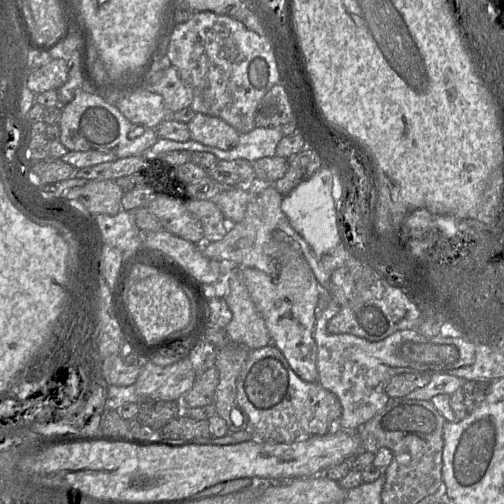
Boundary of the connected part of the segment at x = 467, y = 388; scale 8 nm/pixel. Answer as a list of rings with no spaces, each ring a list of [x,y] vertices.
[[[470,380],[450,395],[450,405],[456,422],[464,420],[485,399],[490,391],[492,381]]]

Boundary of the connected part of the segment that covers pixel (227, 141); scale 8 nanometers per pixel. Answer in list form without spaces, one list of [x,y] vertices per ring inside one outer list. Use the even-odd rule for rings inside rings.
[[[196,113],[187,126],[191,139],[203,145],[220,150],[232,150],[238,145],[239,132],[218,117]]]

